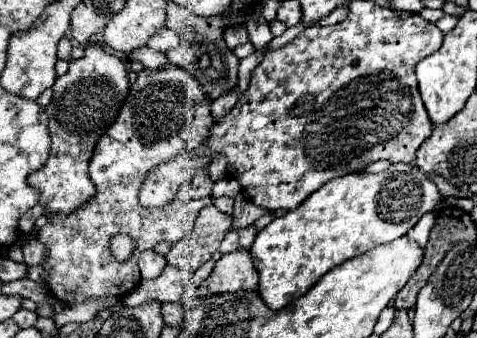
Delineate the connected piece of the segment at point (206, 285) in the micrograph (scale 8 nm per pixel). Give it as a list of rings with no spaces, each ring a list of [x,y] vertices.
[[[239,247],[233,253],[221,255],[215,261],[209,277],[199,285],[197,297],[213,295],[213,293],[233,293],[233,291],[253,291],[257,289],[257,269],[253,257],[247,249]]]

